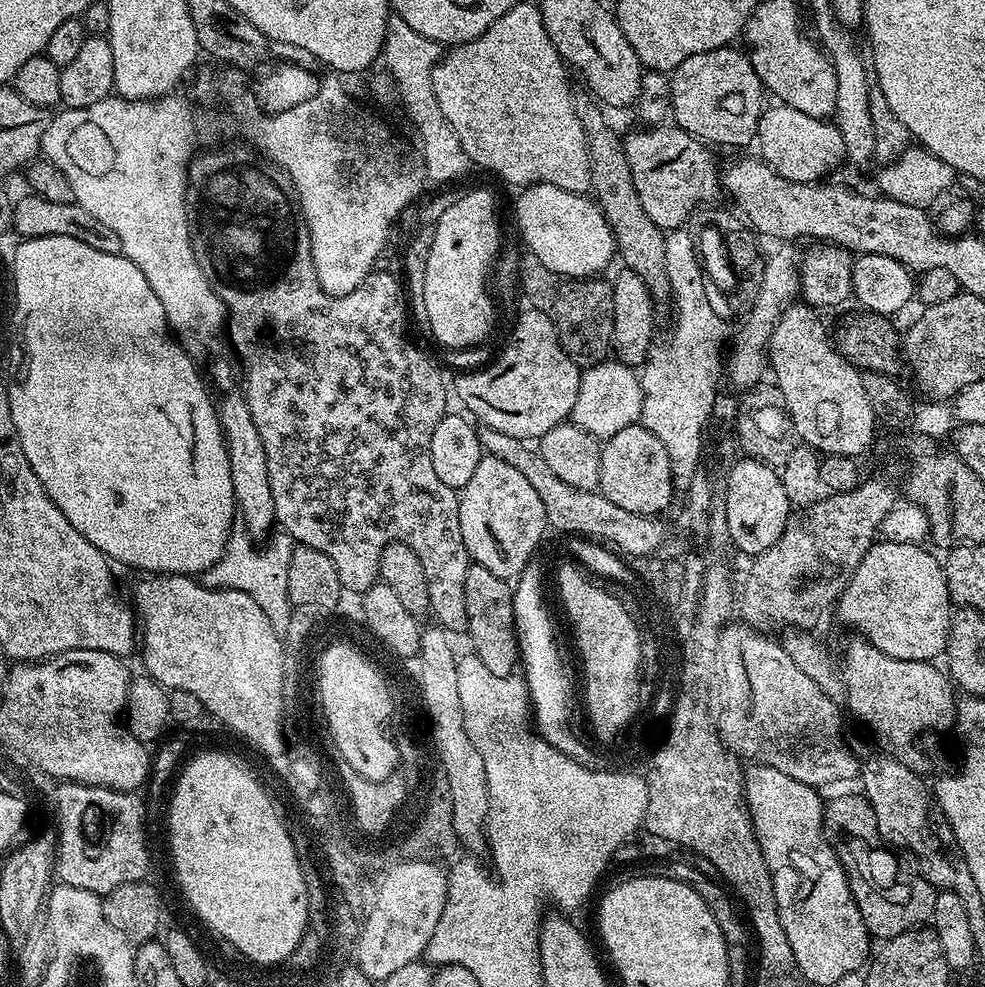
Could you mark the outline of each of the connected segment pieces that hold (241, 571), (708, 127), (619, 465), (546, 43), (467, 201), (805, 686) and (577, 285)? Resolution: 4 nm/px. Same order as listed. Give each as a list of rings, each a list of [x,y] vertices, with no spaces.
[[[233,530],[228,535],[226,550],[222,550],[222,558],[218,558],[218,562],[214,562],[214,566],[202,574],[202,583],[208,588],[229,588],[250,594],[250,598],[254,598],[254,602],[266,610],[266,618],[270,618],[274,630],[284,634],[292,622],[294,624],[294,605],[288,599],[286,586],[286,581],[290,579],[290,554],[294,541],[287,532],[280,530],[269,535],[261,543],[264,544],[261,548],[256,544],[259,543],[247,532]]]
[[[729,46],[693,54],[677,66],[671,82],[670,116],[675,127],[709,146],[725,144],[728,148],[740,148],[757,139],[760,116],[766,109],[766,89],[741,49],[739,52],[736,46]]]
[[[637,422],[618,430],[614,438],[603,441],[600,449],[600,486],[599,491],[614,506],[630,510],[639,516],[659,517],[672,504],[672,463],[666,446],[650,434],[644,425]]]
[[[521,2],[506,10],[506,14],[478,38],[449,47],[434,66],[432,85],[442,118],[446,118],[454,134],[458,134],[462,150],[466,150],[475,167],[477,164],[519,186],[553,184],[562,190],[584,194],[592,187],[591,156],[582,122],[575,114],[573,85],[568,84],[567,71],[558,50],[554,50],[554,42],[550,42],[550,34],[546,34],[539,7],[535,3]]]
[[[476,188],[473,192],[468,192],[465,196],[457,198],[453,204],[448,204],[440,212],[440,217],[434,220],[436,229],[434,230],[433,242],[430,245],[429,257],[425,260],[425,276],[424,282],[420,286],[419,299],[424,299],[424,316],[428,319],[428,328],[432,331],[432,336],[444,348],[472,348],[475,344],[480,344],[492,332],[492,323],[496,320],[496,308],[492,305],[493,293],[488,293],[488,286],[490,290],[490,278],[488,282],[488,275],[493,275],[494,269],[497,265],[497,259],[502,249],[502,227],[500,228],[500,212],[496,209],[496,196],[492,192],[487,192],[484,188]]]
[[[729,622],[724,625],[719,638],[719,646],[717,650],[717,660],[724,660],[724,722],[719,723],[718,731],[720,739],[728,747],[728,751],[733,756],[744,762],[752,764],[765,764],[774,770],[782,770],[782,774],[790,774],[790,778],[794,778],[803,784],[813,786],[821,786],[820,784],[836,784],[839,780],[857,779],[860,770],[860,760],[858,756],[848,749],[848,744],[844,741],[844,720],[840,717],[840,708],[835,703],[833,697],[827,696],[818,685],[813,682],[802,669],[794,663],[794,658],[790,658],[790,654],[786,654],[783,643],[779,639],[771,640],[773,637],[768,634],[761,634],[755,628],[749,628],[743,622]]]
[[[604,278],[565,279],[550,300],[550,315],[562,350],[566,350],[566,354],[581,370],[593,368],[595,364],[609,359],[612,352],[614,294],[611,283],[600,279]]]

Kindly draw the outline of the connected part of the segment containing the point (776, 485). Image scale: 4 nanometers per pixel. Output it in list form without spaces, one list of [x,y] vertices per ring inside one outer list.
[[[751,458],[737,459],[728,475],[728,497],[726,498],[726,522],[730,522],[730,538],[734,548],[755,558],[764,552],[782,534],[790,515],[786,490],[782,490],[780,473],[771,464]]]

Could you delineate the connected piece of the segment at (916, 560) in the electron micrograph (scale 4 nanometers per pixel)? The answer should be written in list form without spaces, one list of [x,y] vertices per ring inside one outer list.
[[[885,539],[873,544],[862,562],[858,562],[858,570],[854,570],[846,590],[834,605],[834,612],[840,615],[842,623],[849,624],[852,630],[866,637],[890,658],[935,661],[936,656],[945,655],[948,646],[954,601],[948,593],[943,563],[939,559],[935,560],[925,548],[919,544]]]

